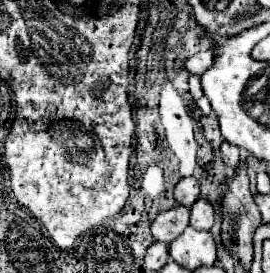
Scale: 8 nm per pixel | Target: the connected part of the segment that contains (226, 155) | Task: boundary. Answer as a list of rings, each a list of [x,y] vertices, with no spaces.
[[[224,143],[224,145],[222,145],[222,159],[224,159],[224,163],[226,163],[228,173],[234,173],[234,169],[242,163],[242,161],[240,161],[240,159],[242,159],[240,149],[238,149],[238,147],[234,147],[234,145]]]

